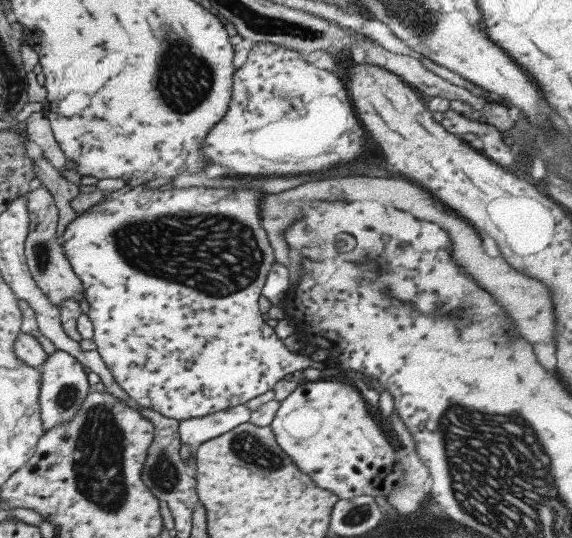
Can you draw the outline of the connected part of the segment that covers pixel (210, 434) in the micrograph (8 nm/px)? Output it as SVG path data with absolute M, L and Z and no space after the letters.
M239 404L206 416L179 420L179 442L186 444L190 452L192 450L195 452L202 442L216 438L235 426L249 421L250 413L246 405Z

